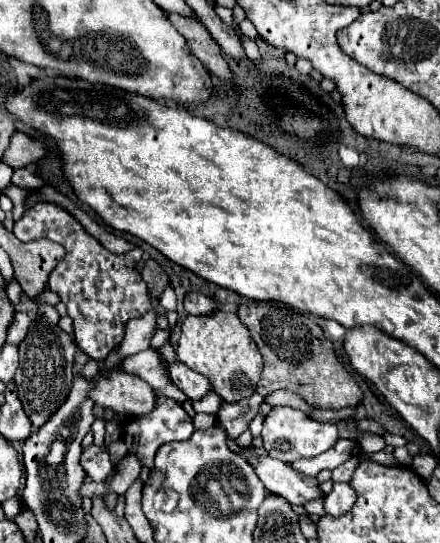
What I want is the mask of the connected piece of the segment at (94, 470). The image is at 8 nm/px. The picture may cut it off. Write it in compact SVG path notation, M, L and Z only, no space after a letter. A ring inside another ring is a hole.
M89 445L87 449L83 449L83 455L81 455L81 465L85 467L87 475L101 483L105 481L105 477L111 473L113 469L113 463L111 463L111 457L105 449L97 447L97 445Z

